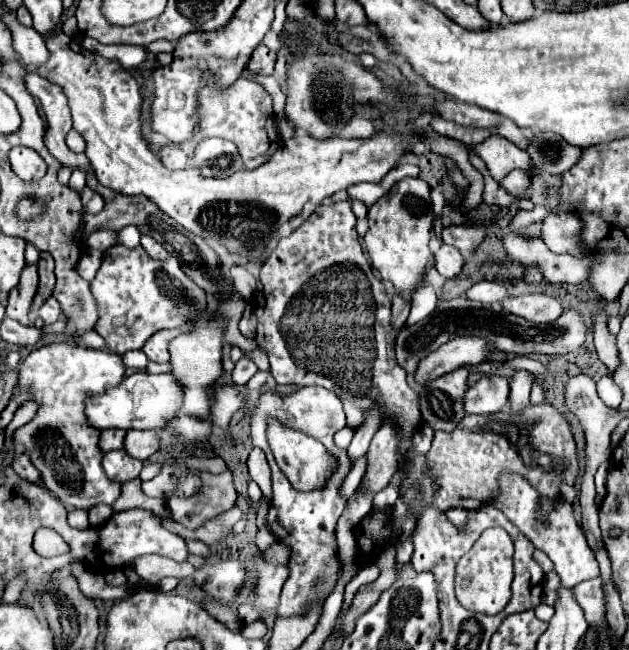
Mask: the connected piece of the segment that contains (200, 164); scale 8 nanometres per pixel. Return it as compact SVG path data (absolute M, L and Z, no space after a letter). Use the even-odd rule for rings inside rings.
M206 138L196 146L190 166L200 168L202 176L224 178L242 170L242 158L230 140Z

